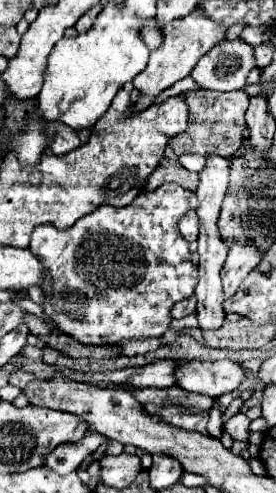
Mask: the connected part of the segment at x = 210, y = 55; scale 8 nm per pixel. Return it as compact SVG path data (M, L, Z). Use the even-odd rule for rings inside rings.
M243 40L219 42L197 62L191 78L201 88L229 92L245 86L251 68L255 68L255 56L249 44Z

